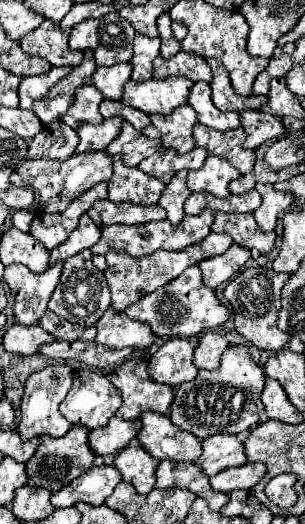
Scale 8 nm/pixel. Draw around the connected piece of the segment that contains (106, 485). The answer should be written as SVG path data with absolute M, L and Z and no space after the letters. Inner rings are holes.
M93 466L83 476L79 476L69 486L61 488L51 496L55 508L73 506L77 502L87 502L91 506L101 506L113 488L121 482L121 474L113 466Z

